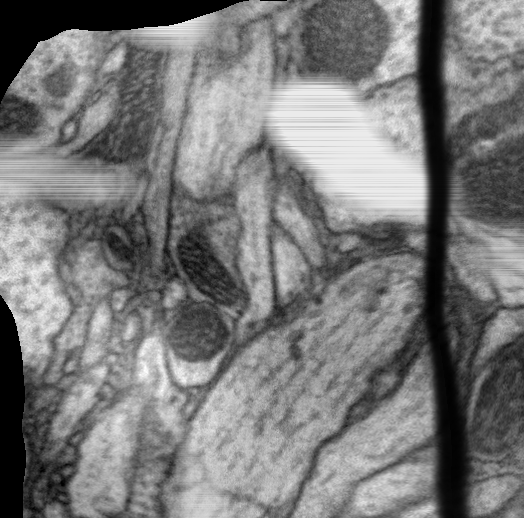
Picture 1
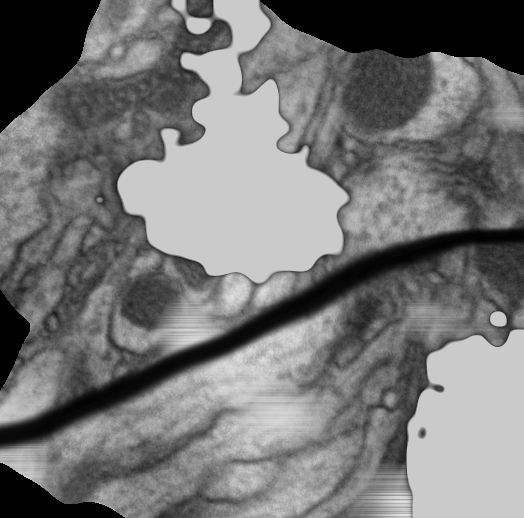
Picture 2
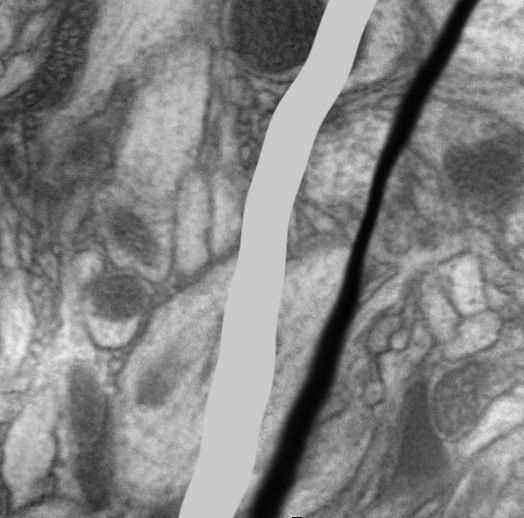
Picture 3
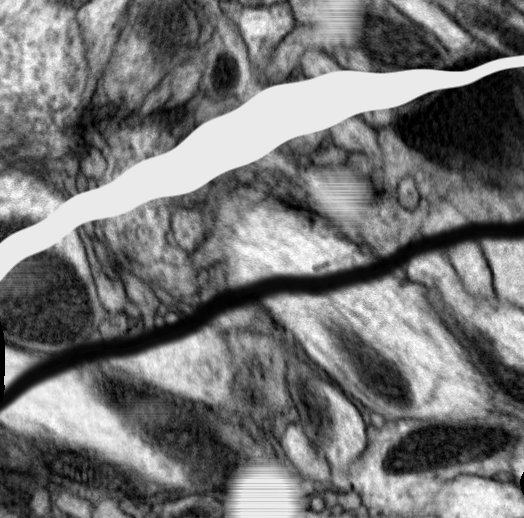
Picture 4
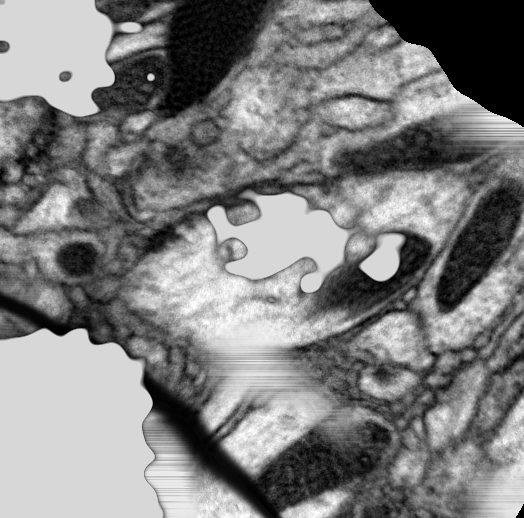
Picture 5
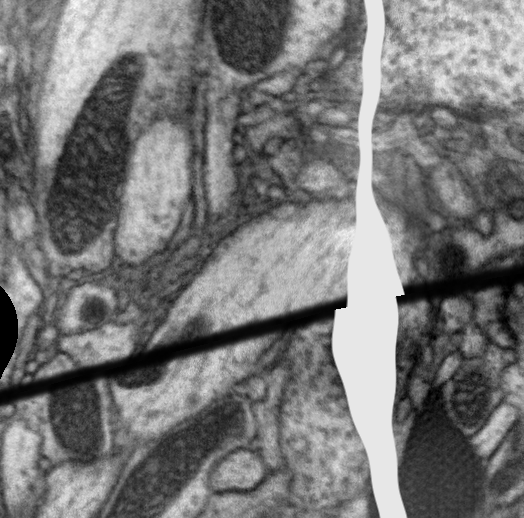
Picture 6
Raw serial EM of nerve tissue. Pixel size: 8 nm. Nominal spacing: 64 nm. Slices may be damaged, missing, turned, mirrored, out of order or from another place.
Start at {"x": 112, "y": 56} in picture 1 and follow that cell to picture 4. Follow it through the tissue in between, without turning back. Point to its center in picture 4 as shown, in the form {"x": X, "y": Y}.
{"x": 77, "y": 507}

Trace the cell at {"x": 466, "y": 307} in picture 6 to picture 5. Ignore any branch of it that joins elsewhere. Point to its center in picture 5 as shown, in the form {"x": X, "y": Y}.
{"x": 114, "y": 162}

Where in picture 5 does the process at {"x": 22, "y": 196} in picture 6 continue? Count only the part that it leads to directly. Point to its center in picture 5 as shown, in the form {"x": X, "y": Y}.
{"x": 406, "y": 469}

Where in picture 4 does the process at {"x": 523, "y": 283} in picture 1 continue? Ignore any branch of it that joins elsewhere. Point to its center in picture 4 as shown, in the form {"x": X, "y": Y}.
{"x": 261, "y": 28}

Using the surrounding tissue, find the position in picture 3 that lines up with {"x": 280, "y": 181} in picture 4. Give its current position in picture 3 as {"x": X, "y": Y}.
{"x": 391, "y": 270}

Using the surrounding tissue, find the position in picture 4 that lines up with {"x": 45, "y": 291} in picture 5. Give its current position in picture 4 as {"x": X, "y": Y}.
{"x": 190, "y": 67}

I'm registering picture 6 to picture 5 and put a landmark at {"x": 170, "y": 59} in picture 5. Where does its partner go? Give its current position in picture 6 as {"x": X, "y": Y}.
{"x": 460, "y": 429}

